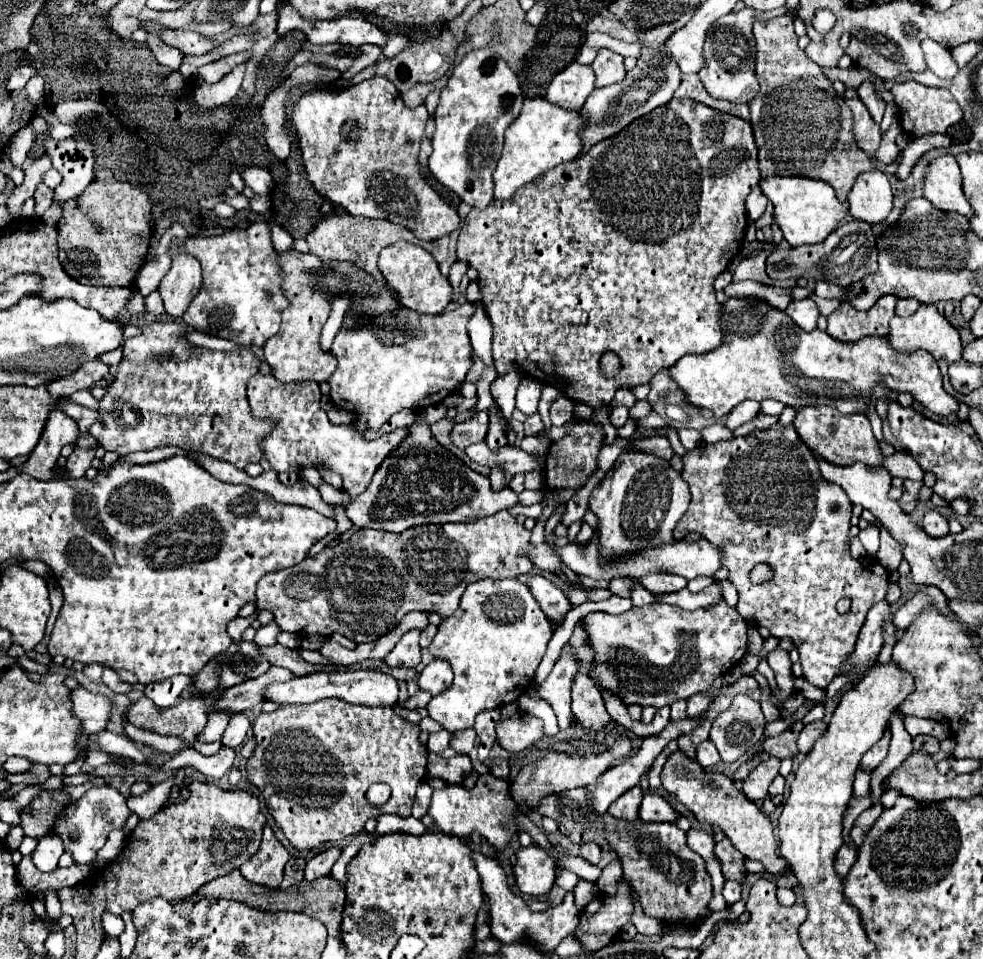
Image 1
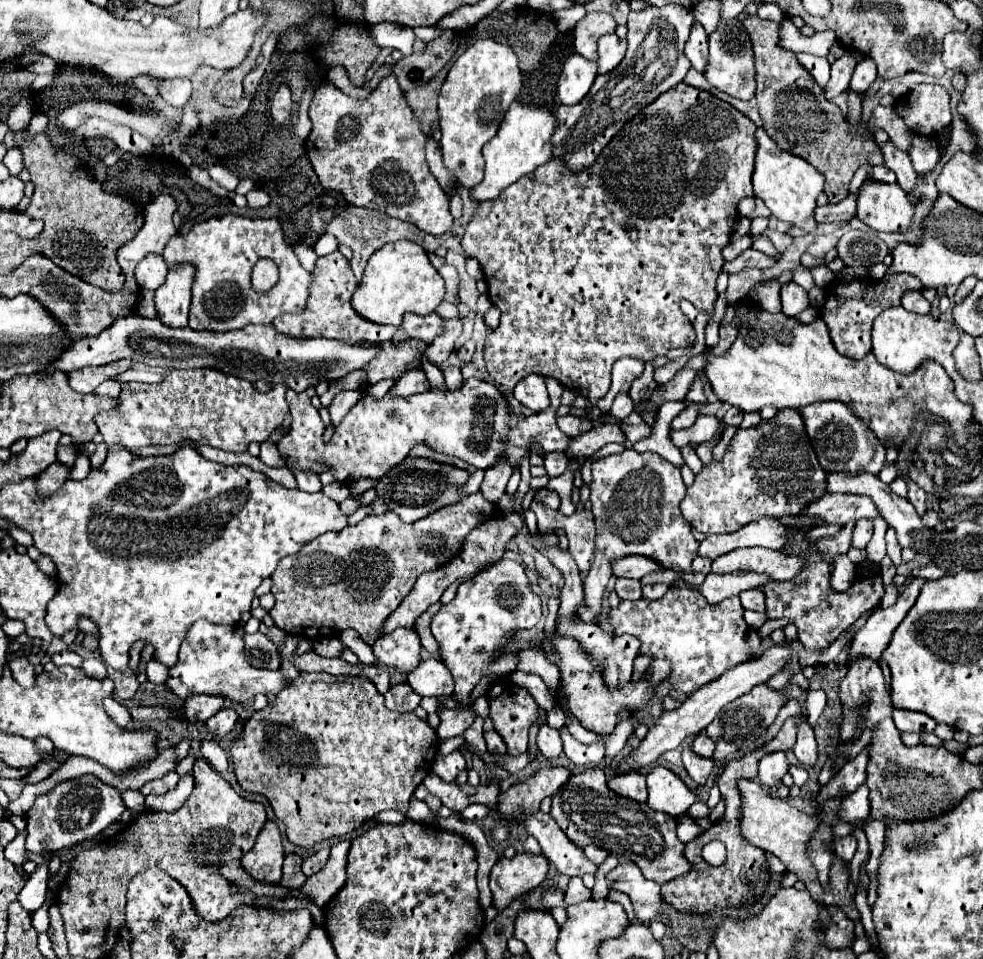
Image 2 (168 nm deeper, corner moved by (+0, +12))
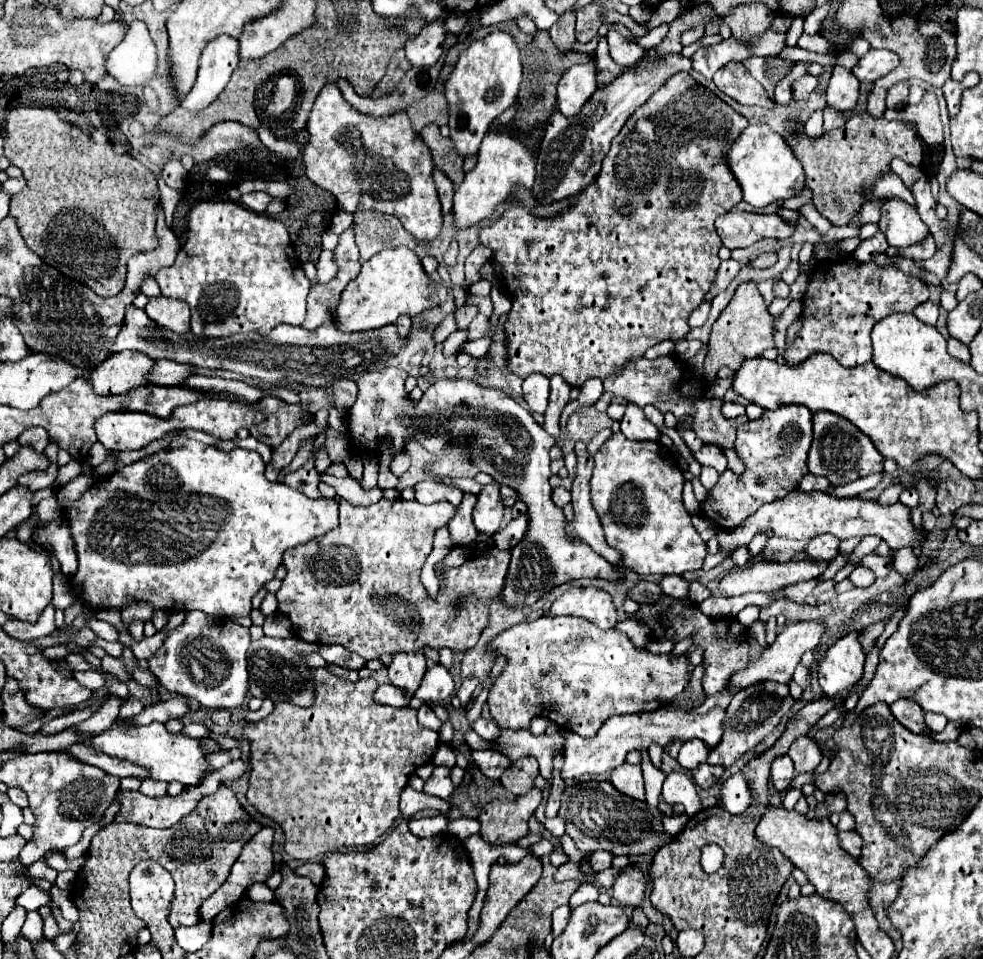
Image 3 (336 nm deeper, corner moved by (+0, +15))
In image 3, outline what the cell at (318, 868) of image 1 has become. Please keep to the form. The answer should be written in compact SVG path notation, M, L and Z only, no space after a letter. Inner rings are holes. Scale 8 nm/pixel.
M303 863L297 867L295 873L309 877L315 885L321 885L321 881L323 881L323 865L321 863Z

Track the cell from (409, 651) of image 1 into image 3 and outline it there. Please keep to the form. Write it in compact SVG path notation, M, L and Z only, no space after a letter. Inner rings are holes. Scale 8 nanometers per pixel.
M421 651L393 653L393 661L387 667L387 671L389 671L389 679L395 687L401 687L407 695L413 695L427 671L425 655Z

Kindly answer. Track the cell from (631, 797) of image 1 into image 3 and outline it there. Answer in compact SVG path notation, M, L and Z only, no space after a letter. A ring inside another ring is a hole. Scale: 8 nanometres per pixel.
M621 765L611 773L611 783L615 785L615 789L633 799L645 799L645 787L639 765Z

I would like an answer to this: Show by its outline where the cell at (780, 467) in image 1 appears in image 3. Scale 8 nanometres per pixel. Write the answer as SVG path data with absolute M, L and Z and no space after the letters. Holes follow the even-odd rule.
M783 405L775 411L765 411L761 419L749 421L737 427L735 451L745 465L741 475L727 469L717 485L707 493L707 499L699 505L701 513L711 519L719 529L741 525L763 503L781 499L795 489L799 481L809 473L807 453L811 447L811 411L803 405Z

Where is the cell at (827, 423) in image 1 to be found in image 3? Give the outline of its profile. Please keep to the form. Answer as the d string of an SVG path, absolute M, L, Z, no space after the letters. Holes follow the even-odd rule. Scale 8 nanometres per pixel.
M827 411L813 413L813 443L809 449L809 473L823 475L833 485L845 485L871 473L883 471L883 461L885 459L877 451L873 441L865 437L865 433L859 431L851 421Z

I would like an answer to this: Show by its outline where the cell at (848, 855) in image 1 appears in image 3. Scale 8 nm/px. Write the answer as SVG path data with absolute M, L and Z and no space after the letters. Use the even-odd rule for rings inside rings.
M847 831L847 833L839 833L839 845L849 853L849 855L853 855L855 859L861 855L861 837L859 837L859 833L855 833L855 831Z

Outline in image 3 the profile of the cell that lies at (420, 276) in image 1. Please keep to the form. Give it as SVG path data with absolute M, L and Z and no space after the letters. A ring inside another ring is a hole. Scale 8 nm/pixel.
M383 249L361 265L361 273L341 293L335 325L341 331L367 331L391 325L401 315L415 317L447 299L447 289L437 285L411 249Z

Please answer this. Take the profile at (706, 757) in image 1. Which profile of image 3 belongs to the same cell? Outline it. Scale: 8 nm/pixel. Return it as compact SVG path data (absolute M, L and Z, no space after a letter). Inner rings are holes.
M687 741L687 745L681 747L677 761L685 769L695 769L697 765L707 761L707 755L709 755L709 749L707 745L703 745L703 741Z

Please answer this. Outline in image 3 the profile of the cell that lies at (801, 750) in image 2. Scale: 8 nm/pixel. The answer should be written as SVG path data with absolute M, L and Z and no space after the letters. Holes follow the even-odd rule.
M803 735L803 737L797 737L795 743L791 745L789 757L795 763L795 775L813 773L821 761L821 751L815 741L811 741L807 735Z

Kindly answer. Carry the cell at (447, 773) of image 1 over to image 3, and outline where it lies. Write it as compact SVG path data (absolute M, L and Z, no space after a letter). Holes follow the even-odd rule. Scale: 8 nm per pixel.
M435 767L433 777L425 783L423 789L427 795L439 797L439 799L449 799L453 793L453 783L451 783L451 769L449 767Z

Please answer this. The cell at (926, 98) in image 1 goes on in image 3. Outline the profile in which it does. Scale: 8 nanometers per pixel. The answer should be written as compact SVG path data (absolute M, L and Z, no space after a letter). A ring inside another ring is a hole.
M927 91L923 95L923 101L917 103L915 107L901 107L897 111L887 109L885 119L911 123L927 145L943 143L943 125L941 125L941 117L939 117L939 103L937 103L937 97L933 91Z

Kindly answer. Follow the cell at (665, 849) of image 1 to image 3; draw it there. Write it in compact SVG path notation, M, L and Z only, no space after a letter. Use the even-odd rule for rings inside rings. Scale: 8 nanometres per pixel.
M585 781L567 785L561 795L559 817L565 819L567 835L575 841L585 859L599 849L627 857L649 855L653 851L659 851L661 845L673 841L673 835L657 833L653 829L653 819L665 817L663 811L653 813L645 801L635 801L619 793L615 787L611 787L609 781Z

